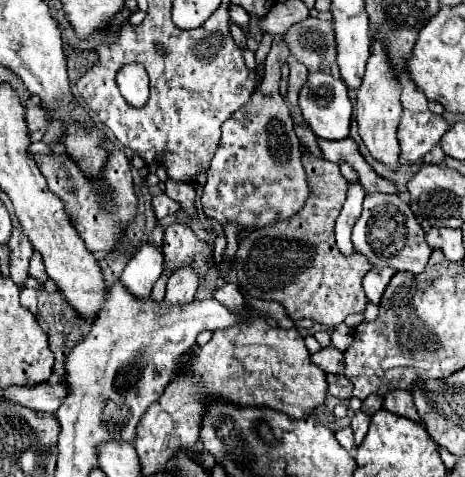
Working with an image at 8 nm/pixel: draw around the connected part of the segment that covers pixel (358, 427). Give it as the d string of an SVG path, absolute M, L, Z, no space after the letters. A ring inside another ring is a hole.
M362 410L354 412L352 424L350 424L350 428L354 432L354 444L360 444L364 440L364 436L368 432L368 424L370 424L370 416L368 414L364 414Z

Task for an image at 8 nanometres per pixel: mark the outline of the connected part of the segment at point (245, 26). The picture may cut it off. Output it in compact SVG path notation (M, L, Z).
M232 6L232 8L230 8L230 20L232 20L234 24L238 24L238 26L244 30L244 34L250 32L250 16L248 16L248 12L244 12L244 8Z

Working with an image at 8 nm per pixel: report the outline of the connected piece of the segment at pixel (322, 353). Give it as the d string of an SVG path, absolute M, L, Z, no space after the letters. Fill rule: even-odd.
M334 346L322 348L316 354L310 354L310 362L314 362L324 372L332 372L332 374L342 374L342 370L344 370L344 366L342 366L342 352L336 350Z

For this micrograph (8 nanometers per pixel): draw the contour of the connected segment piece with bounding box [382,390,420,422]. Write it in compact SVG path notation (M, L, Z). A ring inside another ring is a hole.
M394 390L392 394L386 394L382 406L384 406L386 410L398 414L398 416L406 416L406 418L410 418L410 420L414 420L414 422L420 422L418 412L414 410L414 402L412 402L408 390Z

